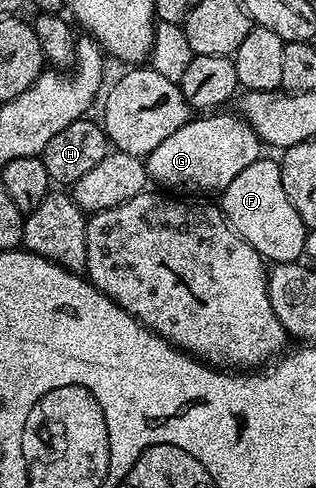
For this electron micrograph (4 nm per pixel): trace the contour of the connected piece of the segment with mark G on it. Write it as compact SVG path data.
M234 113L220 114L193 118L162 141L145 158L149 178L162 185L163 190L176 195L218 195L244 171L244 167L259 160L262 142L246 120Z

